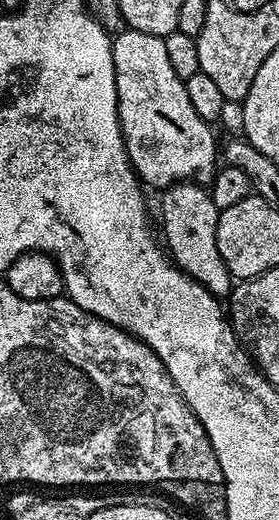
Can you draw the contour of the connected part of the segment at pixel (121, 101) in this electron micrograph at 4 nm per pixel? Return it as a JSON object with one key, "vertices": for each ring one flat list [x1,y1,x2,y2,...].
{"vertices":[[122,30,112,43,118,121,130,165,138,179,157,190,183,182,209,185,220,160,220,148,214,145,214,132,210,129,213,127,192,110,186,81,179,78,168,62,165,39]]}

